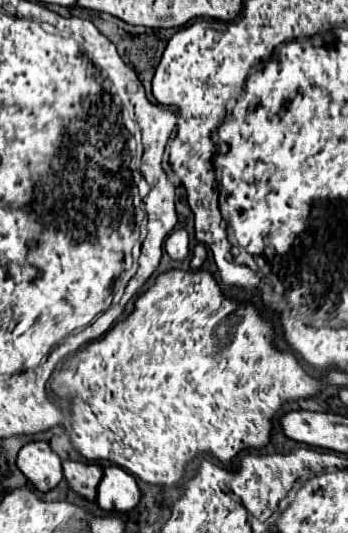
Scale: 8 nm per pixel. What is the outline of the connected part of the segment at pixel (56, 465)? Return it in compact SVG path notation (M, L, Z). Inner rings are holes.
M46 441L26 443L16 463L38 491L50 491L62 479L62 459Z

